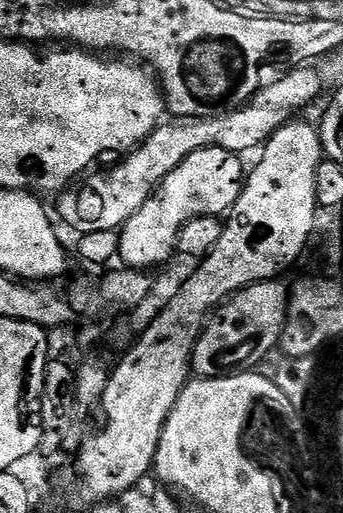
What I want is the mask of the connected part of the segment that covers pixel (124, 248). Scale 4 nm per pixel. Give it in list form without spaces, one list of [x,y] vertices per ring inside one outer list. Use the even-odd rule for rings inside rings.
[[[205,148],[196,150],[160,182],[160,186],[128,218],[128,222],[118,232],[117,259],[127,268],[139,270],[155,270],[170,255],[175,255],[178,246],[178,232],[192,218],[201,216],[225,217],[230,207],[240,198],[244,183],[243,157],[236,152],[220,150],[219,148]]]

